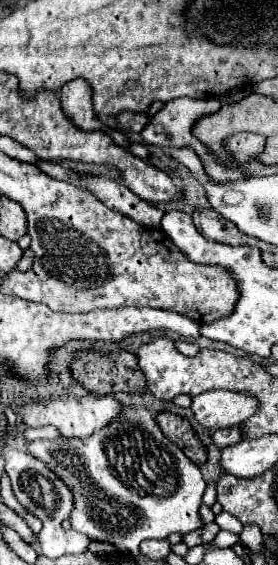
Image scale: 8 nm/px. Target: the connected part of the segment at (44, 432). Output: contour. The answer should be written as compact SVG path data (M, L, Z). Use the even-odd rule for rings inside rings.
M41 426L41 428L25 428L23 434L37 434L37 440L57 440L61 438L59 430L55 430L53 426Z

